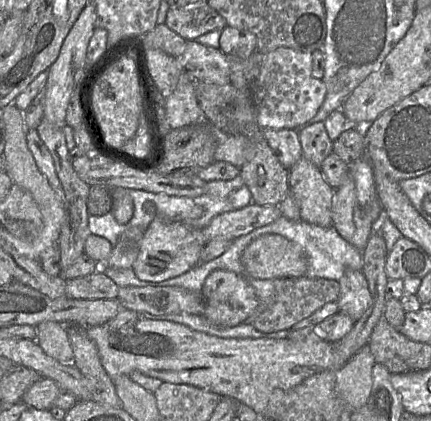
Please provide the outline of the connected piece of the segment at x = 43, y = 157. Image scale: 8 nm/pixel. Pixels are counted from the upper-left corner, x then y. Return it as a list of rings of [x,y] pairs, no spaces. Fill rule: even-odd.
[[[29,129],[26,134],[27,146],[31,151],[41,173],[47,178],[49,184],[56,192],[59,199],[65,204],[65,194],[58,177],[53,157],[42,141],[37,131]]]

